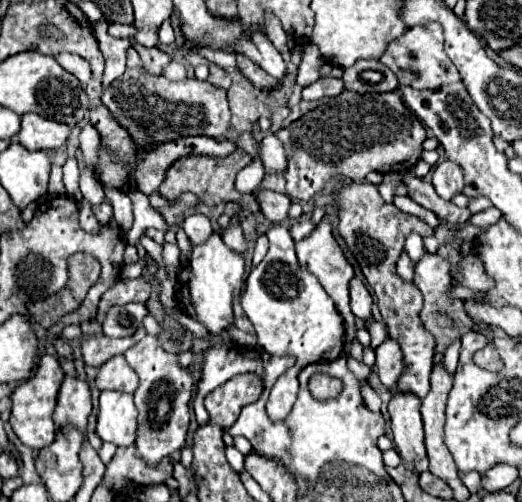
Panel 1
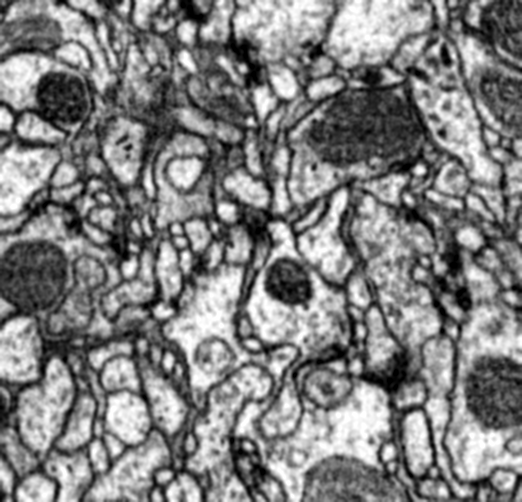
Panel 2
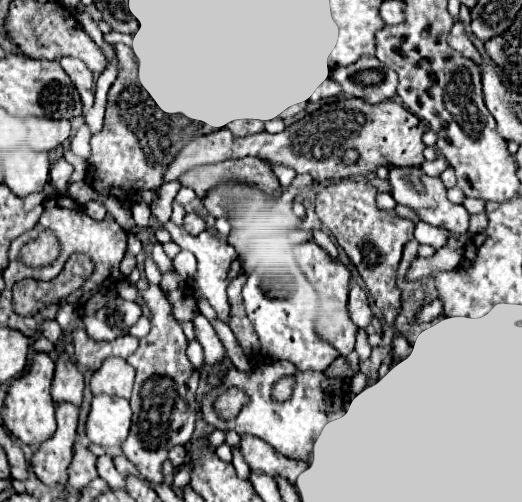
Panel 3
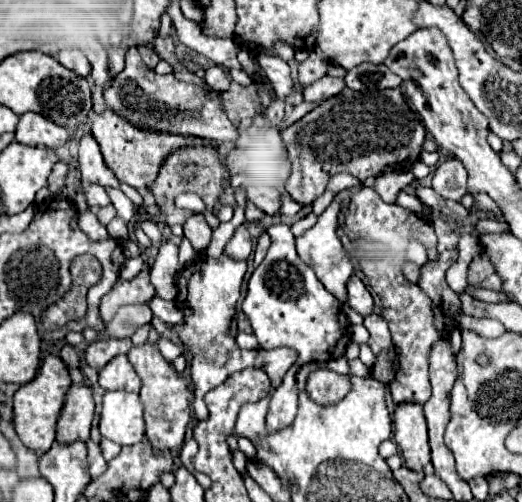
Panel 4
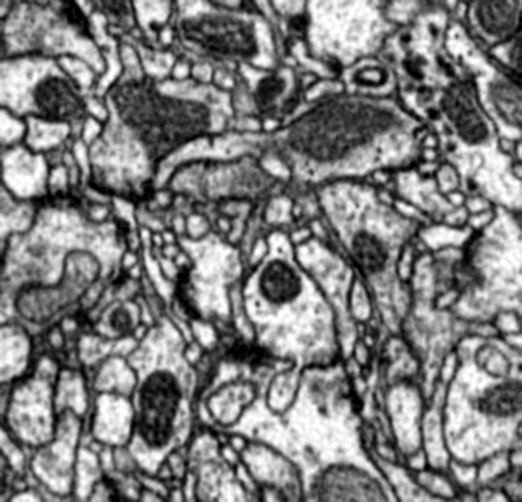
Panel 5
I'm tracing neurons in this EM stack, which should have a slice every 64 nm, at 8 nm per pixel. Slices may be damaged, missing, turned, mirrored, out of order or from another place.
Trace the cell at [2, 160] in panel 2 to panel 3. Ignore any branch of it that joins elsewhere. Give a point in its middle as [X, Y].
[26, 172]

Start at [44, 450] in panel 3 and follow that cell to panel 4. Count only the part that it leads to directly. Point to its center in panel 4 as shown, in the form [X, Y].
[66, 467]

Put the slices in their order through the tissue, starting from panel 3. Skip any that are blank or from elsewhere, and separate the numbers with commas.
3, 5, 1, 4, 2

